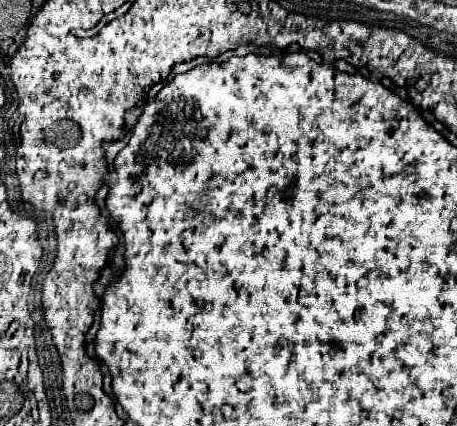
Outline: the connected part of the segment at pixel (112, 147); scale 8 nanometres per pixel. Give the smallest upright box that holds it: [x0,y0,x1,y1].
[103,139,128,165]

